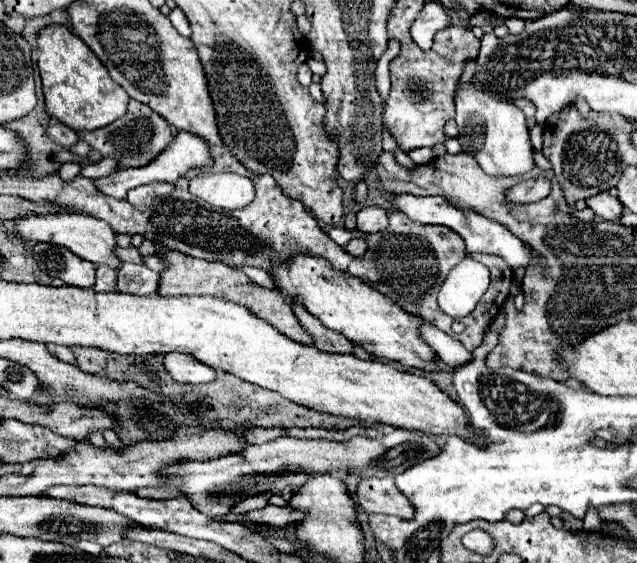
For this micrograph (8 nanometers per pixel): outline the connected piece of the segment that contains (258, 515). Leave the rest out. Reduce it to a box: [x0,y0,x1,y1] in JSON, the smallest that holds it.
[246,504,306,528]

